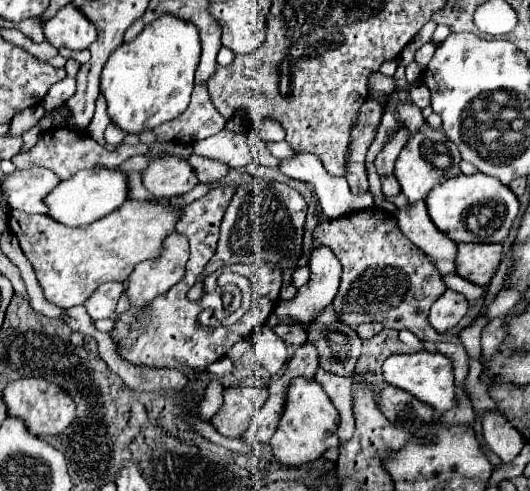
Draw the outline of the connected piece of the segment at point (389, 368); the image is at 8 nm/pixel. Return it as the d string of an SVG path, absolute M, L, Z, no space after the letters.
M430 352L392 354L382 364L382 372L384 372L386 384L406 390L408 394L416 396L420 402L426 402L428 406L432 406L438 414L444 414L446 410L456 406L452 362L446 356L442 356L442 354L430 354Z

